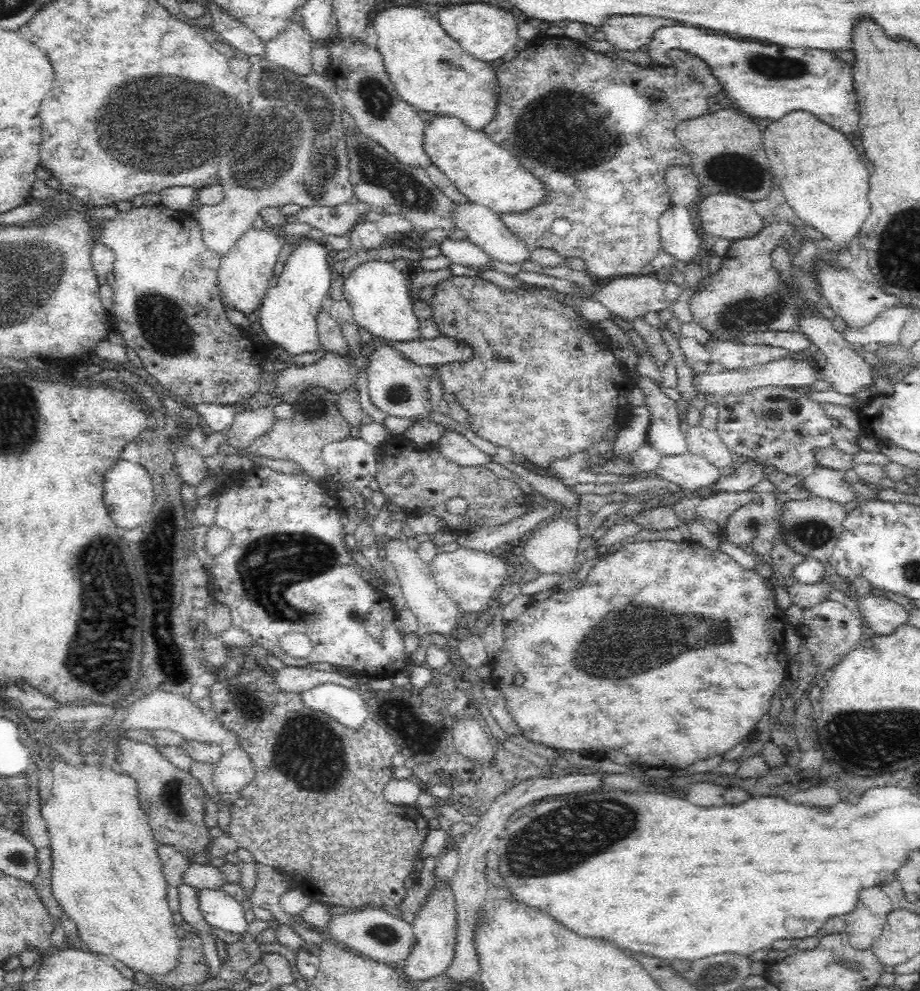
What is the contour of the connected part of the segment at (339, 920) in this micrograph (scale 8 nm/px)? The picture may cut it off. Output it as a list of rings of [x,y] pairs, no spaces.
[[[376,906],[343,915],[333,914],[332,924],[325,928],[325,935],[329,941],[345,945],[367,958],[393,965],[403,964],[414,946],[413,925],[403,920],[397,911]]]

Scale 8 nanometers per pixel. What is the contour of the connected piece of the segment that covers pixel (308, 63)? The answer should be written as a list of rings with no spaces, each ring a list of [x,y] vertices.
[[[292,19],[276,37],[266,41],[264,58],[295,73],[312,73],[312,40],[312,35]]]

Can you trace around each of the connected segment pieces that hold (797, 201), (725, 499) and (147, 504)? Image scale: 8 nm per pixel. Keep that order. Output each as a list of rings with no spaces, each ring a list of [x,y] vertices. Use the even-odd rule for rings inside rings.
[[[796,110],[773,121],[762,133],[763,149],[771,171],[795,216],[805,221],[808,227],[824,234],[832,245],[848,247],[870,214],[867,197],[870,172],[868,166],[860,161],[861,153],[846,139],[844,133],[821,121],[815,113],[802,110]]]
[[[754,490],[728,493],[720,491],[712,496],[706,496],[703,500],[698,500],[695,506],[695,516],[698,518],[708,518],[718,524],[720,530],[723,529],[727,518],[736,512],[738,507],[744,504],[762,503],[762,496]]]
[[[120,458],[104,475],[104,503],[116,526],[122,529],[138,528],[146,522],[155,504],[152,479],[144,465]]]

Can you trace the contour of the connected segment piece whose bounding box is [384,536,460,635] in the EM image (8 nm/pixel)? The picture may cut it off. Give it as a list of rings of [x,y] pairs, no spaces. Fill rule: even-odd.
[[[385,536],[384,554],[386,554],[396,571],[398,584],[404,595],[405,608],[408,608],[414,614],[414,618],[418,622],[417,633],[436,633],[440,635],[450,633],[450,630],[456,626],[460,611],[446,594],[438,588],[429,565],[417,557],[415,549],[411,549],[404,538],[389,540]]]

